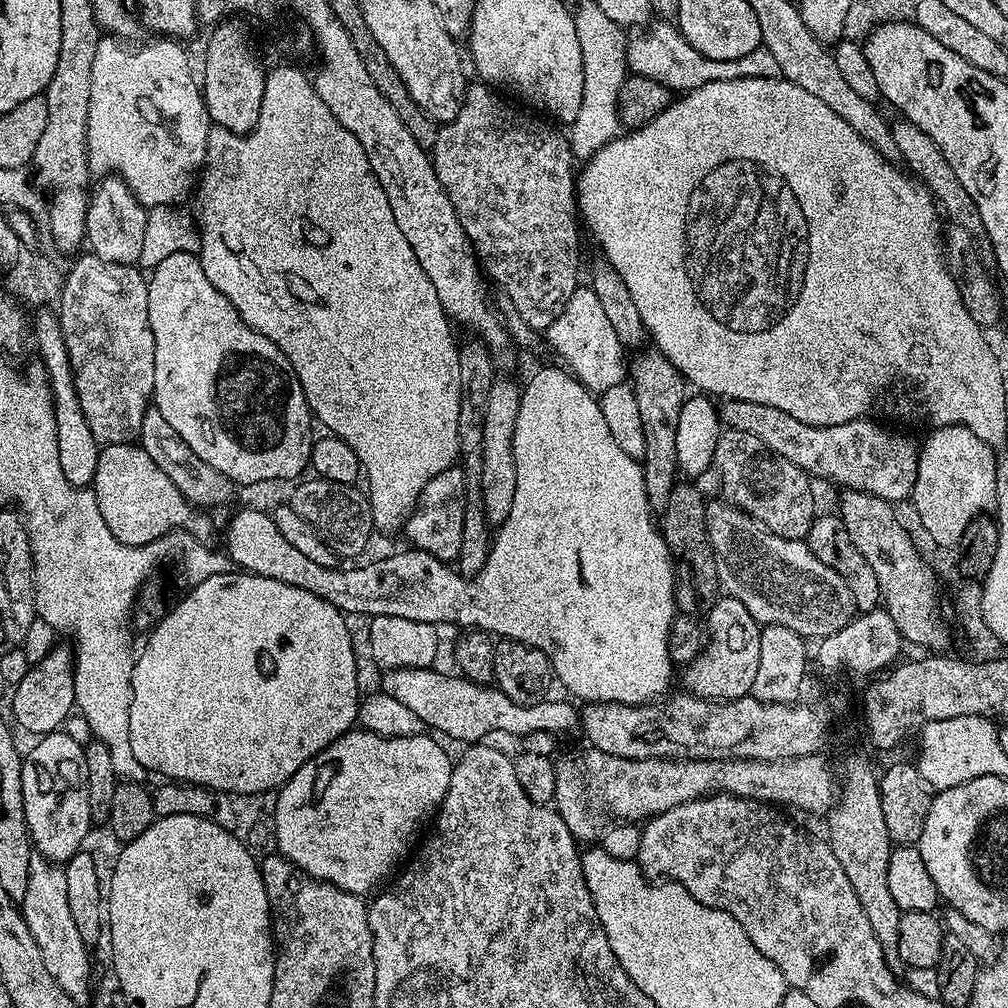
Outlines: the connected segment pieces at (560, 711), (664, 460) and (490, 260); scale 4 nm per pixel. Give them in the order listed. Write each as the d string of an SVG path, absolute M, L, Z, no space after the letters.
M435 667L389 668L383 673L379 691L394 698L394 702L402 702L402 706L414 710L425 729L433 733L441 732L436 734L449 736L452 740L480 742L488 738L491 732L505 732L508 736L523 738L532 732L561 734L577 731L580 714L577 705L567 699L545 698L537 704L516 704L495 686L476 684L459 674L452 677L436 671Z
M640 350L632 360L630 383L634 398L638 398L638 415L642 418L642 431L646 437L646 454L642 461L646 498L653 513L663 513L670 494L678 483L678 413L686 399L686 381L680 371L658 350Z
M483 82L475 83L469 83L465 87L464 98L460 101L460 109L453 120L439 125L437 141L430 151L434 174L438 174L438 182L442 186L442 190L446 190L446 194L454 206L454 210L462 222L464 232L468 236L468 241L476 249L477 257L482 261L482 268L486 273L487 279L493 285L496 283L508 295L508 299L506 299L507 303L512 305L514 310L522 316L523 321L526 322L528 327L540 334L547 330L550 322L554 322L554 318L558 318L558 314L564 309L566 298L570 298L570 294L574 294L579 281L576 279L580 276L580 252L576 247L580 244L581 229L578 227L578 197L576 194L574 168L572 172L572 164L574 165L572 146L568 143L567 135L563 131L560 133L559 130L561 131L561 129L553 126L547 119L544 119L545 121L535 120L534 117L527 116L526 113L519 112L518 109L511 108L508 104L503 104L495 96L497 93L489 85Z

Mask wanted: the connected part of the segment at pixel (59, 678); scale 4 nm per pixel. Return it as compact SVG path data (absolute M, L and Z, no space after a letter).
M64 642L57 643L56 647L50 650L50 654L46 654L46 658L42 658L42 662L38 662L37 664L31 665L31 667L27 669L27 672L25 676L22 678L22 680L17 684L15 684L14 687L11 689L12 716L13 716L13 717L11 716L11 719L14 721L14 724L15 724L14 719L16 719L17 726L20 728L25 728L25 730L28 732L36 732L35 734L47 734L50 732L57 731L57 729L59 729L61 725L63 725L60 723L62 723L63 720L66 719L67 716L71 714L71 712L74 712L74 705L76 703L76 695L74 694L74 674L72 673L74 667L74 652L73 649L69 647L67 643L65 644L66 645L64 645Z

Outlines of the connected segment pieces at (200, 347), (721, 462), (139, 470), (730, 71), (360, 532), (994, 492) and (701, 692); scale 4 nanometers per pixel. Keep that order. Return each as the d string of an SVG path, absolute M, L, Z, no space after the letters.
M170 254L170 258L151 269L147 282L150 330L154 334L152 399L162 418L174 426L182 442L202 462L210 462L214 470L226 474L237 486L303 477L311 458L314 417L288 355L243 320L234 305L206 278L199 255Z
M733 428L721 431L712 459L714 473L720 479L720 492L733 508L740 508L775 536L804 540L818 509L812 501L812 484L792 460L779 451L758 442L754 434L742 434Z
M137 443L103 445L99 449L90 487L102 520L118 542L136 548L176 529L190 533L202 545L213 547L217 543L218 528L216 532L211 515L189 503L174 482L155 465L150 454Z
M649 23L640 32L645 31L641 36L633 35L629 39L628 71L637 76L654 78L654 82L666 86L673 93L683 94L706 82L729 80L730 78L774 78L780 76L778 61L766 47L761 47L755 52L745 52L742 60L711 60L698 54L698 50L694 50L694 46L690 46L690 42L686 42L686 38L675 23L654 23Z
M321 478L308 479L301 479L292 492L290 503L294 514L301 516L337 557L358 555L374 533L374 509L368 505L367 495L361 489L360 493L356 489L358 487L352 484L339 484Z
M961 424L934 428L927 434L918 448L920 457L910 504L916 507L916 516L930 539L944 548L955 549L974 517L991 513L998 501L997 453Z
M721 595L712 603L706 614L706 639L704 650L683 669L684 684L689 693L702 700L737 700L751 693L754 678L758 674L758 657L762 651L761 625L738 602L738 598Z

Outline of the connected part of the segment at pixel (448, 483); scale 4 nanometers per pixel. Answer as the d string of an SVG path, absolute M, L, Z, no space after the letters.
M450 466L442 474L432 478L424 485L422 494L416 501L402 529L408 535L408 544L420 548L424 552L437 556L445 562L456 562L462 550L462 522L466 514L466 486L464 470L459 466Z

